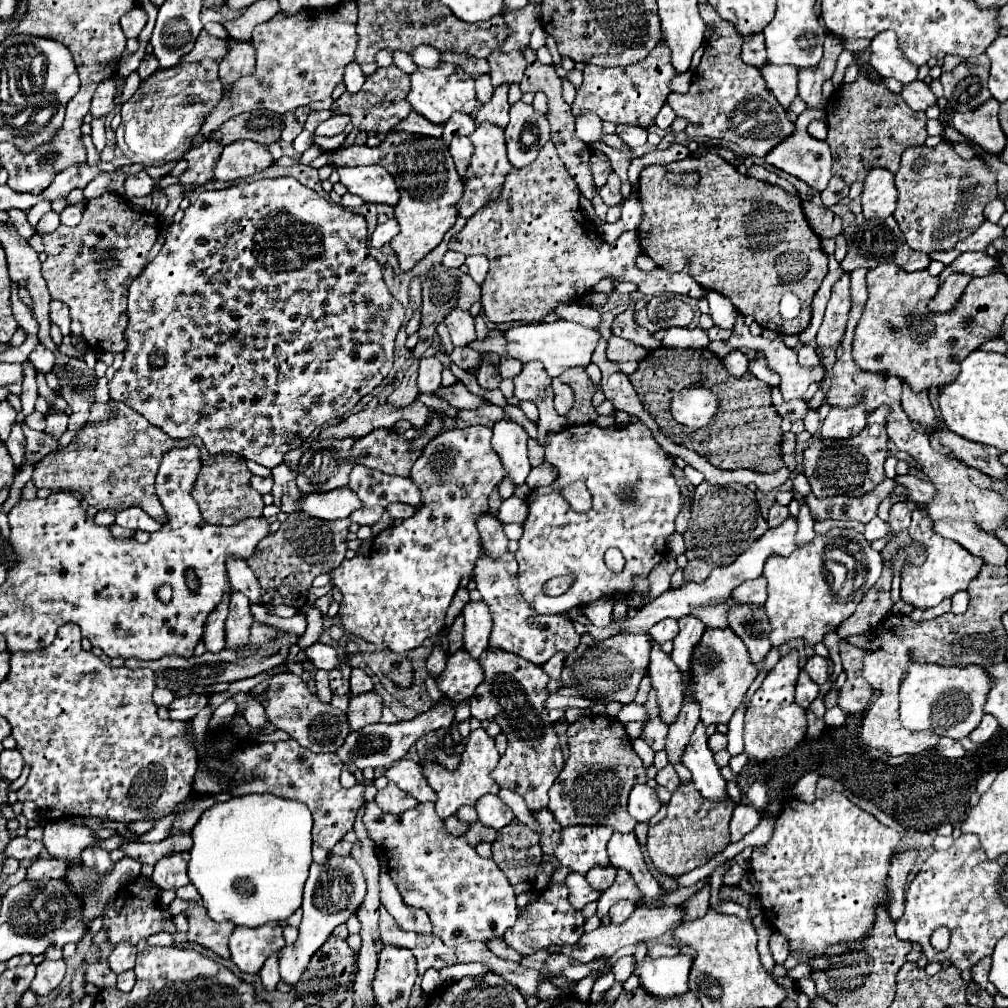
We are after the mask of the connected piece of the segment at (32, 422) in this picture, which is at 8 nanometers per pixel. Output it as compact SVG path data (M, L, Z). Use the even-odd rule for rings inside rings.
M32 412L30 416L26 416L26 418L24 418L24 424L26 424L28 428L32 428L32 430L38 430L38 432L42 432L42 430L46 428L46 424L44 424L44 414L40 414L40 412Z

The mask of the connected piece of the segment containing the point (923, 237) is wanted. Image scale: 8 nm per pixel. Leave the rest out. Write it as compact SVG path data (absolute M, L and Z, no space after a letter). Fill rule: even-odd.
M940 142L938 146L910 146L902 154L900 170L896 172L896 190L898 190L898 202L894 210L894 218L900 226L900 230L906 236L906 242L910 248L920 250L924 254L932 252L946 252L956 246L956 242L968 238L974 230L978 230L984 222L984 206L998 196L996 190L996 174L988 164L974 156L970 160L960 158L950 142Z

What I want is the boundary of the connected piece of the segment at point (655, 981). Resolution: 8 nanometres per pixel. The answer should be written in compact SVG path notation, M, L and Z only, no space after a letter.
M672 956L672 958L644 958L636 964L636 974L642 980L646 992L654 996L678 996L688 990L688 972L692 958L690 956Z

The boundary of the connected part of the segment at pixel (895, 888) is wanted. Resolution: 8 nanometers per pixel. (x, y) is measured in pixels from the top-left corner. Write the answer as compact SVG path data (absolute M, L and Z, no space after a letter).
M912 850L896 854L894 860L892 860L892 870L890 870L890 878L888 878L888 888L890 888L890 894L892 894L892 906L888 908L888 914L890 914L892 922L898 922L902 918L904 884L906 884L910 870L912 870L914 860L916 860L916 852L912 852Z

